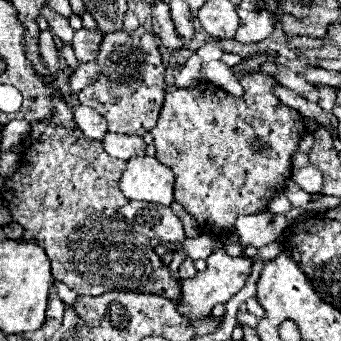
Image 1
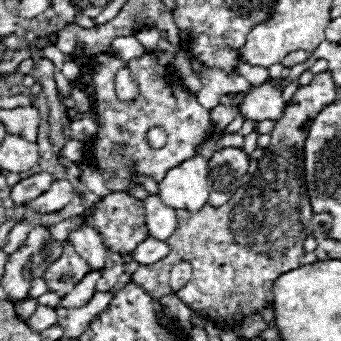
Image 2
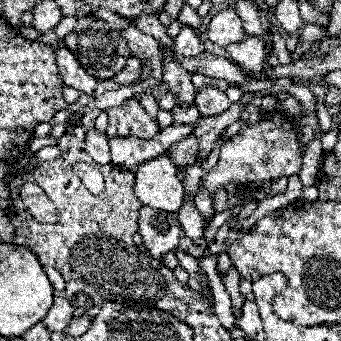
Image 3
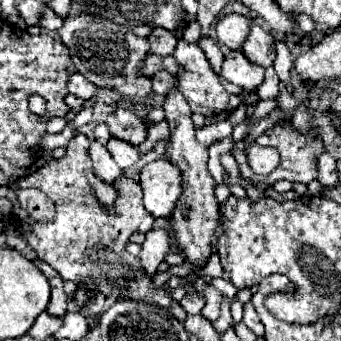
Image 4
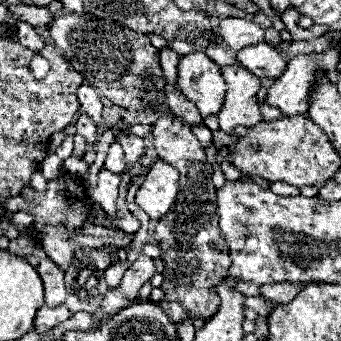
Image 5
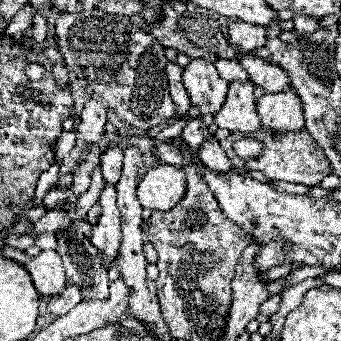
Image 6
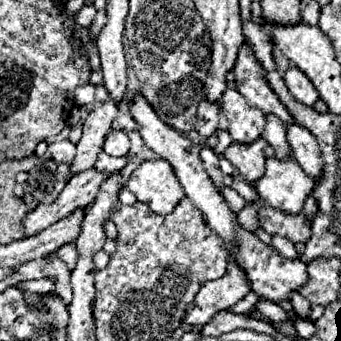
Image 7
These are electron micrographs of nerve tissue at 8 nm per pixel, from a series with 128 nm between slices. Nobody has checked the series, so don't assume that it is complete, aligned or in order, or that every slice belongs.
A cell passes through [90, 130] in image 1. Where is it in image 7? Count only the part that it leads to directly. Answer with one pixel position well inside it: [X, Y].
[29, 249]

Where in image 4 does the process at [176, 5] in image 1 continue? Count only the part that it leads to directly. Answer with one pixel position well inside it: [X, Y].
[201, 86]

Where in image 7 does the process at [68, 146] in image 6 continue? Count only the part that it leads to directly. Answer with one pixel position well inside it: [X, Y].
[85, 95]

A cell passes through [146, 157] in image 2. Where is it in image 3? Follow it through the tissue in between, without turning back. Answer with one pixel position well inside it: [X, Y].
[271, 149]

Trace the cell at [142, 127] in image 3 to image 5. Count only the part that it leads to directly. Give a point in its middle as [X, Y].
[134, 147]

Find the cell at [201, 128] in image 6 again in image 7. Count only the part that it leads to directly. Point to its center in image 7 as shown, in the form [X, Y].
[210, 158]

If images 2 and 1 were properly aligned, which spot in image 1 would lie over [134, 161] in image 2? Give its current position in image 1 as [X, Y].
[188, 137]

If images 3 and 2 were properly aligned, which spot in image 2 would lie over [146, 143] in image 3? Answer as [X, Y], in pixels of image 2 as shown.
[149, 200]

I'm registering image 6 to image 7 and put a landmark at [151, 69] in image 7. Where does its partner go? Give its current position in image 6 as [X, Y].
[109, 88]

